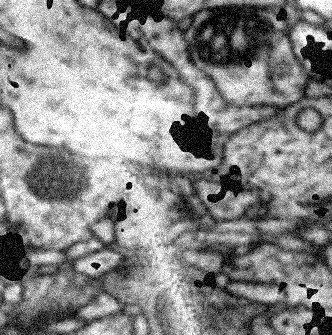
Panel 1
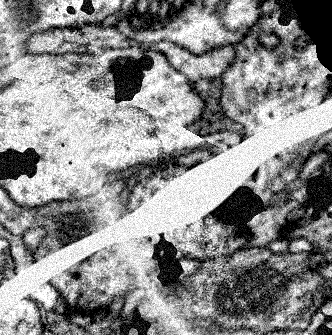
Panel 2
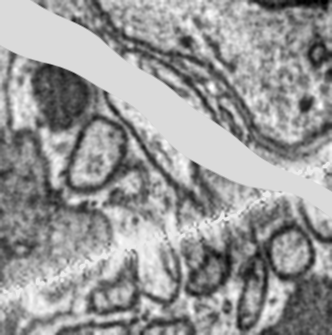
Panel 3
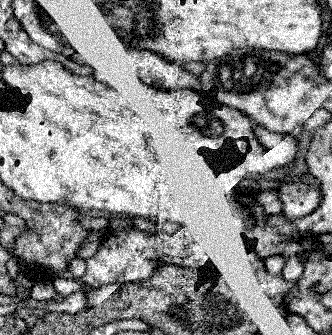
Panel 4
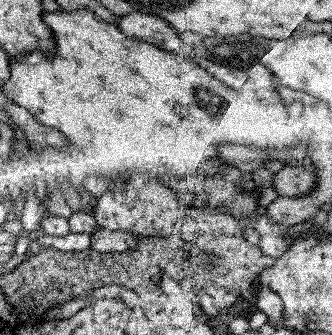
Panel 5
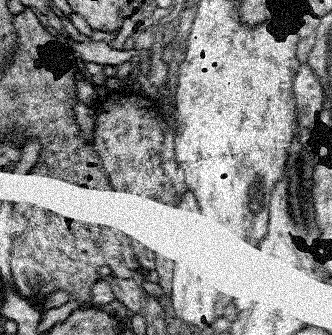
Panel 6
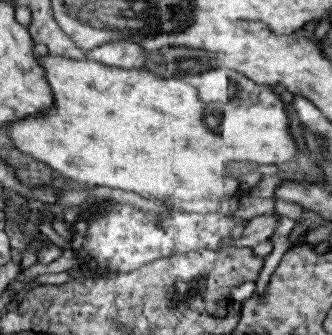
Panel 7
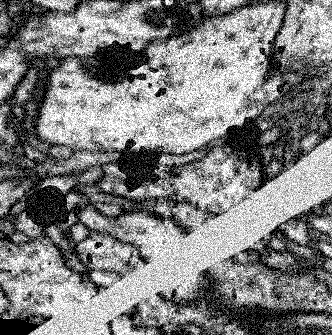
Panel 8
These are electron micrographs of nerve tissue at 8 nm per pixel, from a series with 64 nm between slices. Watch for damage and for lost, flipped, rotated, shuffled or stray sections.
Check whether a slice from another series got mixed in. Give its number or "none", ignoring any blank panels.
3

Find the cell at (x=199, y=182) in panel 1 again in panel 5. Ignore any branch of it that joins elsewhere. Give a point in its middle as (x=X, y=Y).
(x=290, y=182)

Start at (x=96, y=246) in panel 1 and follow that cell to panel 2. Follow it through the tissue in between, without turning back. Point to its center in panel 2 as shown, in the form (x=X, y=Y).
(x=135, y=297)

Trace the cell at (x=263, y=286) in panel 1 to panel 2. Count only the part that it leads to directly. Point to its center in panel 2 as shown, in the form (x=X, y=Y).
(x=299, y=245)

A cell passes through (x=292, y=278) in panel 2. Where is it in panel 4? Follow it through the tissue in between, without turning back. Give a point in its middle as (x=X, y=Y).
(x=214, y=307)

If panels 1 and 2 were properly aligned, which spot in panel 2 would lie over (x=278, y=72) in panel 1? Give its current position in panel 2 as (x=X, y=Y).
(x=222, y=4)

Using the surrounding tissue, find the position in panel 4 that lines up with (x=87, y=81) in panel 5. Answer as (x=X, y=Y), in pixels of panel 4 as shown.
(x=64, y=138)

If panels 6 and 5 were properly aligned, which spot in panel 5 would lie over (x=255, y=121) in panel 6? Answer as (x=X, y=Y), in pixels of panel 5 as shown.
(x=153, y=90)

